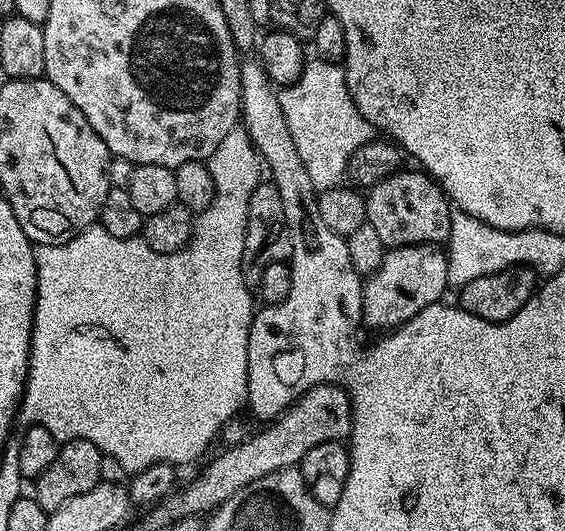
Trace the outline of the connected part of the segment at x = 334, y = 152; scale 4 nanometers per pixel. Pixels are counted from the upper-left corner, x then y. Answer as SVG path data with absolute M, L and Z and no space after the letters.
M305 61L302 76L294 85L283 87L279 95L282 116L286 118L286 128L290 128L294 148L298 148L298 156L302 156L302 164L306 164L306 173L310 175L310 180L314 180L314 188L317 192L323 192L345 181L354 152L373 141L374 128L362 116L362 112L358 112L348 91L343 69L334 62L315 61Z

